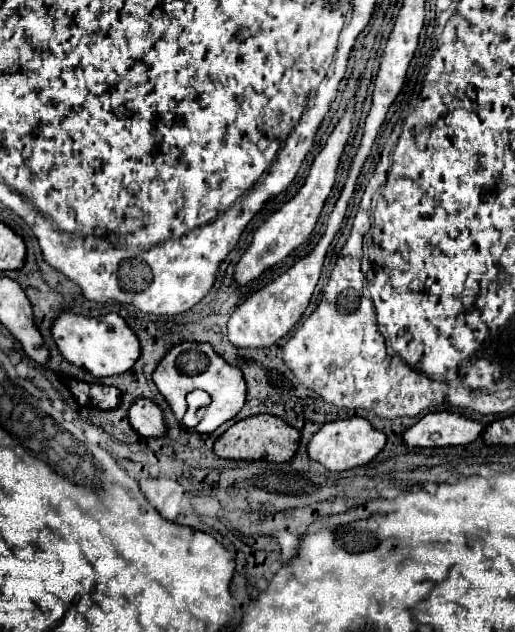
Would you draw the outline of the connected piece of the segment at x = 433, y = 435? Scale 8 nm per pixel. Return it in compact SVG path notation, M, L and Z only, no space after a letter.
M435 411L427 413L419 423L403 433L403 441L409 447L447 447L473 443L483 431L479 421L467 419L459 413Z

